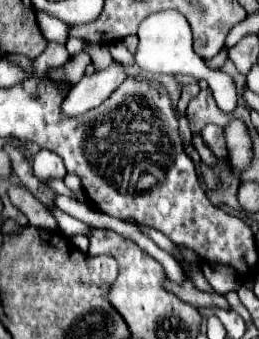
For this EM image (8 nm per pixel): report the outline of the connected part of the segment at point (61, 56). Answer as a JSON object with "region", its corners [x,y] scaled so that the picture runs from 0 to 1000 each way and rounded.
{"region":[[[189,127],[181,145],[127,180],[127,192],[135,192],[135,204],[143,204],[135,221],[143,221],[143,227],[174,227],[166,215],[174,215],[181,204],[220,198],[220,192],[251,192],[259,174],[266,174],[266,156],[259,156],[251,133],[236,133],[236,127]]]}

